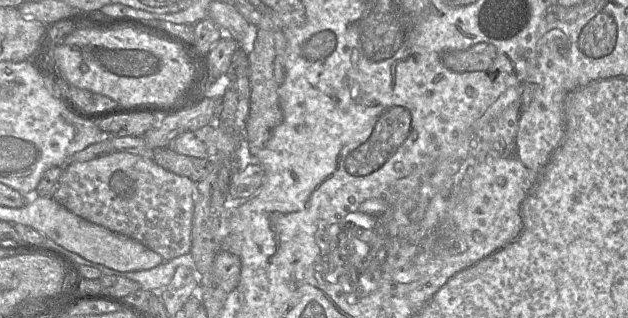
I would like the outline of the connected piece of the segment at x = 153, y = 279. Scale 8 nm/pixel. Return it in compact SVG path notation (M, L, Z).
M190 253L176 257L170 261L164 261L162 264L152 269L142 271L120 272L119 276L136 281L144 290L149 290L151 292L160 292L171 282L175 270L180 265L185 265L192 270L193 276L198 282L199 290L201 274L196 269L196 265Z

